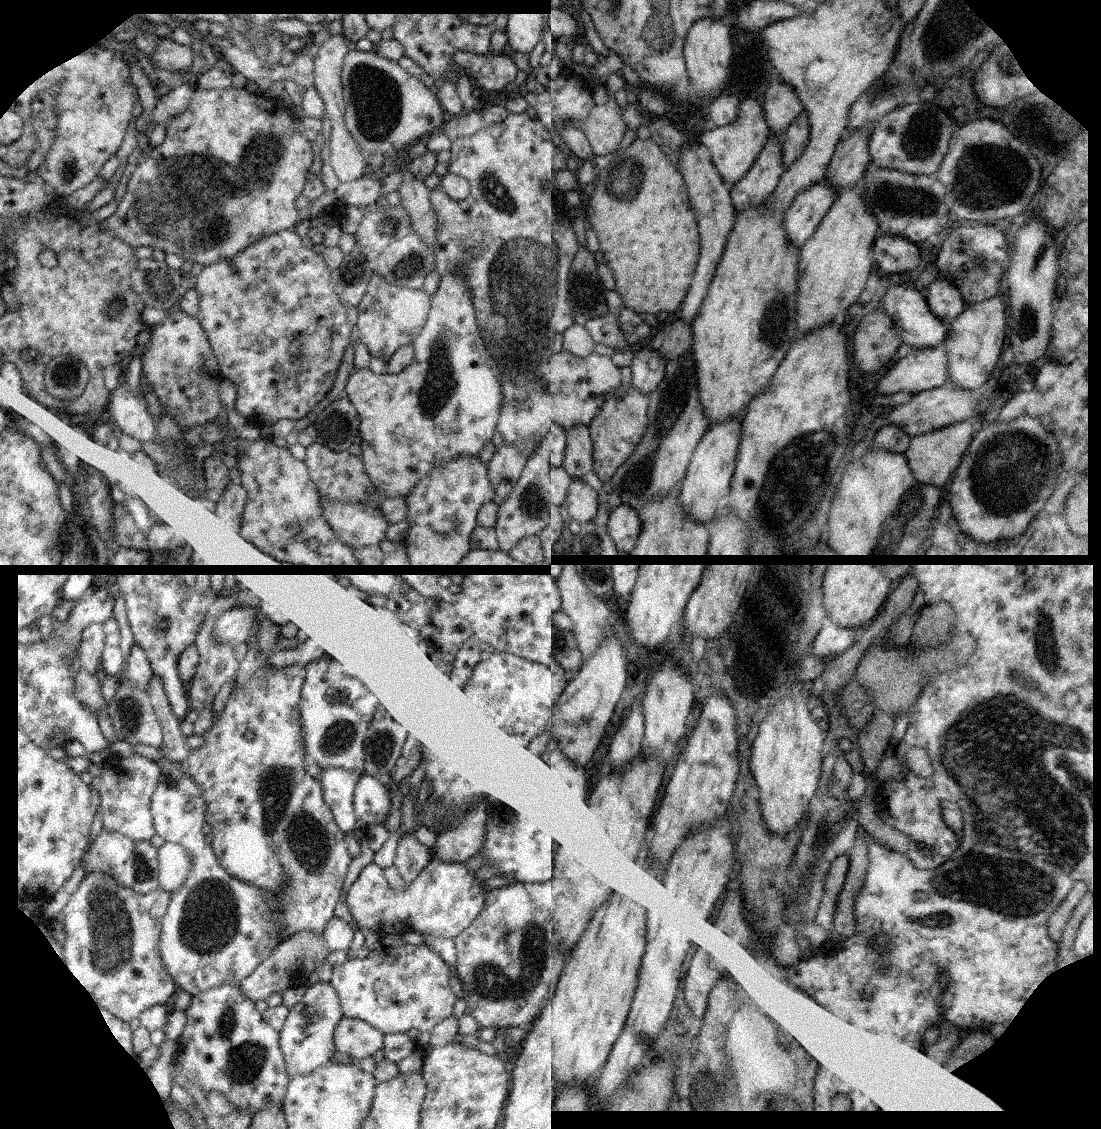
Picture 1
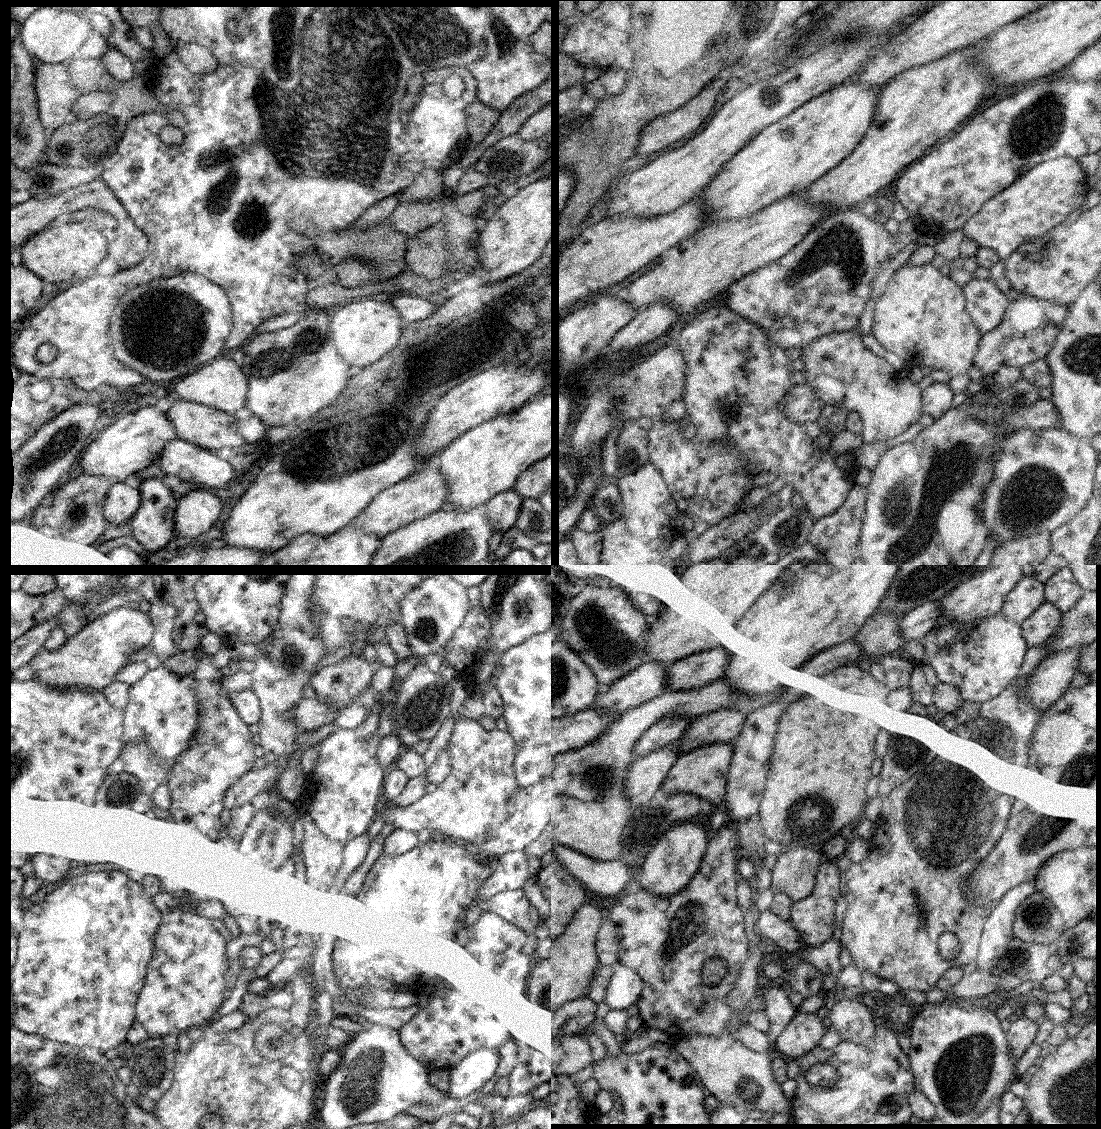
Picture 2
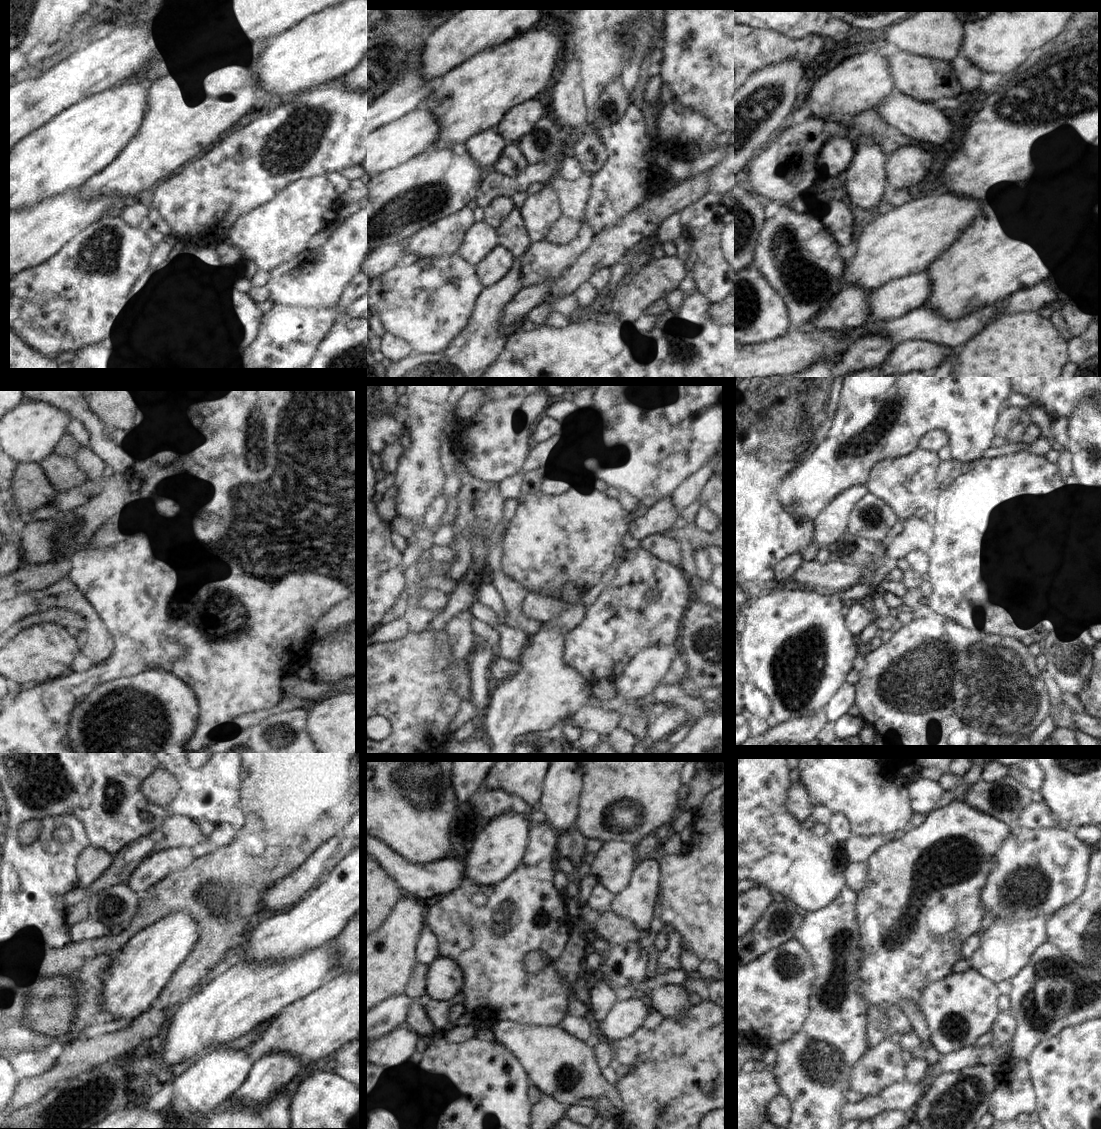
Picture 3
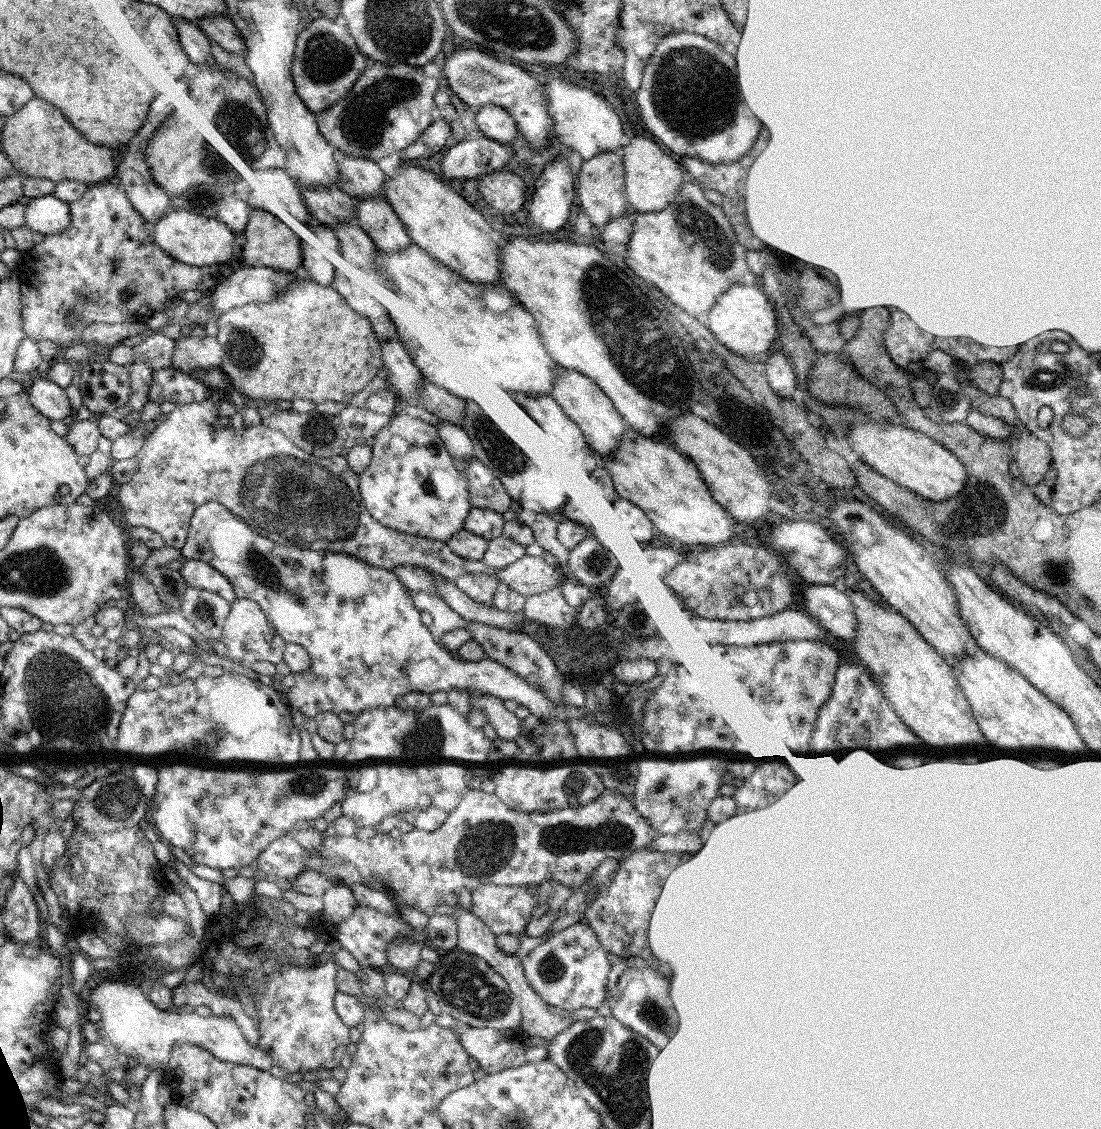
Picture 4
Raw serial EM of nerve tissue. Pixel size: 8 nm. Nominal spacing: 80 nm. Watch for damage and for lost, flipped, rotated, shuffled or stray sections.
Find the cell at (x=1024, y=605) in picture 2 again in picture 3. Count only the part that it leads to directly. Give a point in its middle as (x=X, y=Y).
(x=480, y=239)

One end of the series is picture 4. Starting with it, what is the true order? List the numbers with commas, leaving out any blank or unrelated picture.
4, 3, 2, 1

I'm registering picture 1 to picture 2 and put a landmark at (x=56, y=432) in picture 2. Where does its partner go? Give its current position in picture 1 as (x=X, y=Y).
(x=1039, y=317)

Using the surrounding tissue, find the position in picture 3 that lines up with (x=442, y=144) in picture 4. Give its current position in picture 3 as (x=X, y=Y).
(x=846, y=214)

